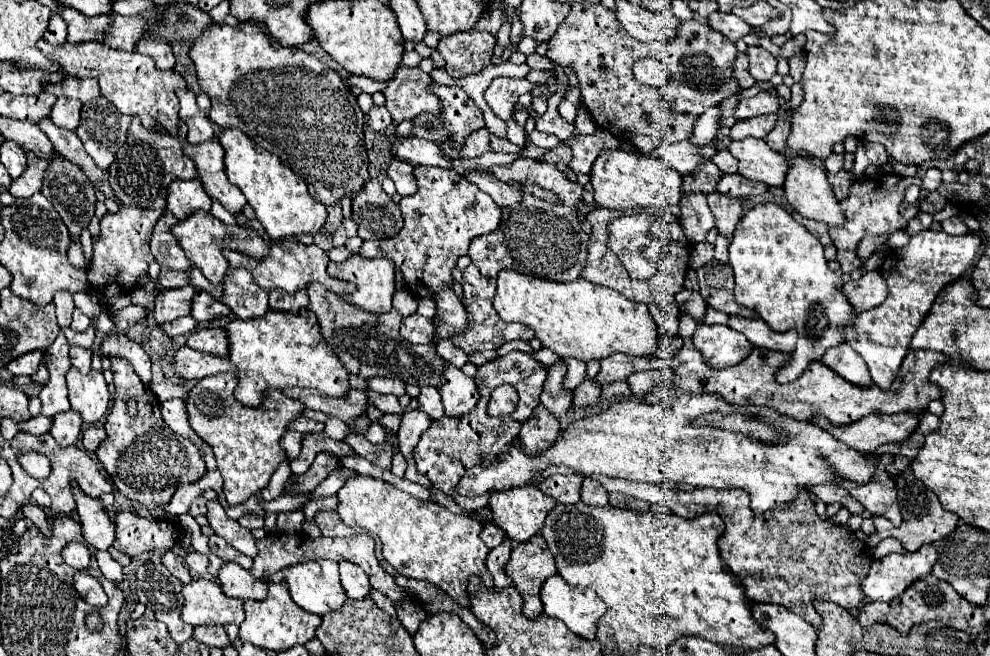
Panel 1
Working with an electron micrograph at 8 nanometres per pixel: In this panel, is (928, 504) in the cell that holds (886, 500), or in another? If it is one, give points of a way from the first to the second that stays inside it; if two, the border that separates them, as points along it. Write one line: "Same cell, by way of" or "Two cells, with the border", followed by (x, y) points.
Two cells, with the border (874, 515), (889, 519), (893, 526), (900, 526), (902, 524), (894, 477)

